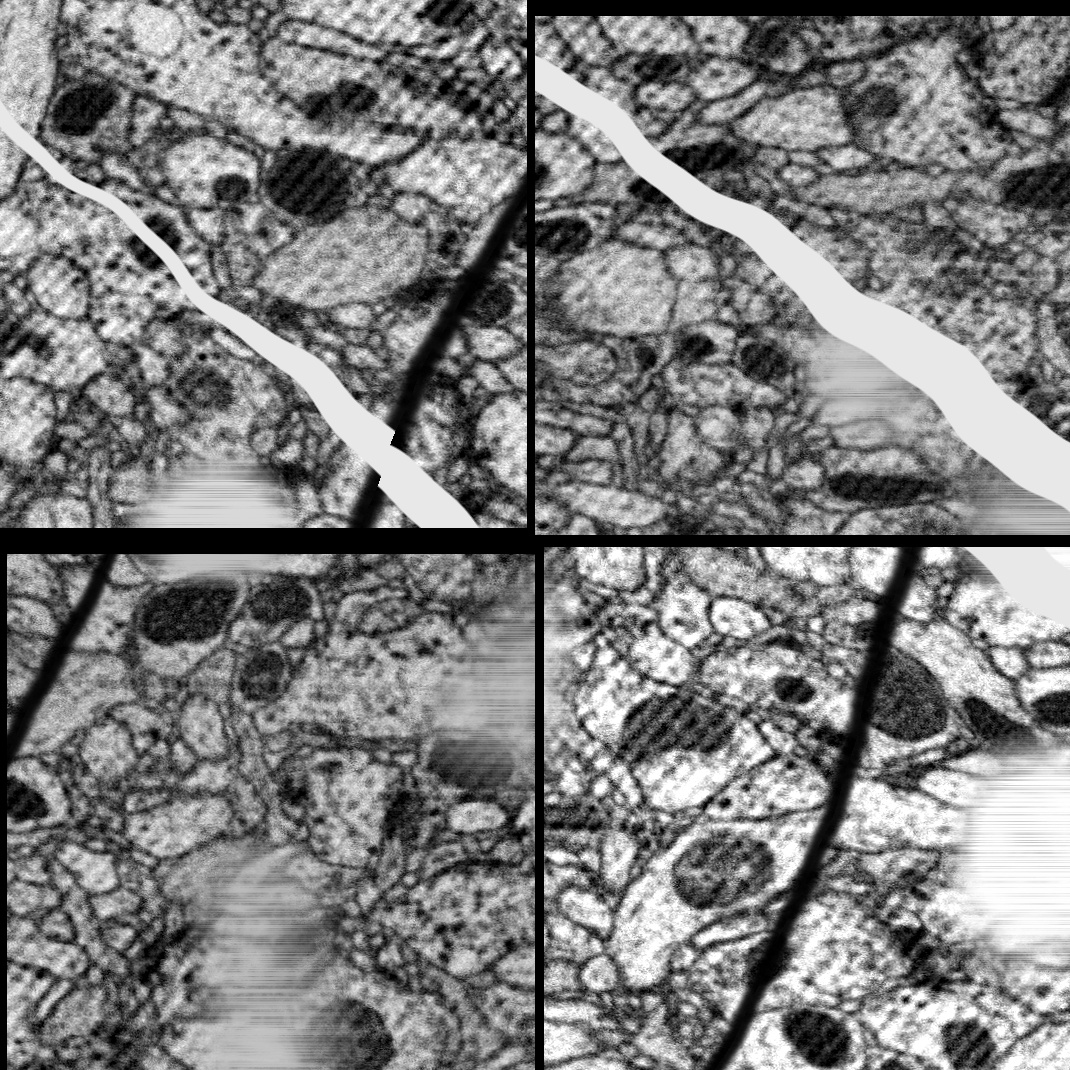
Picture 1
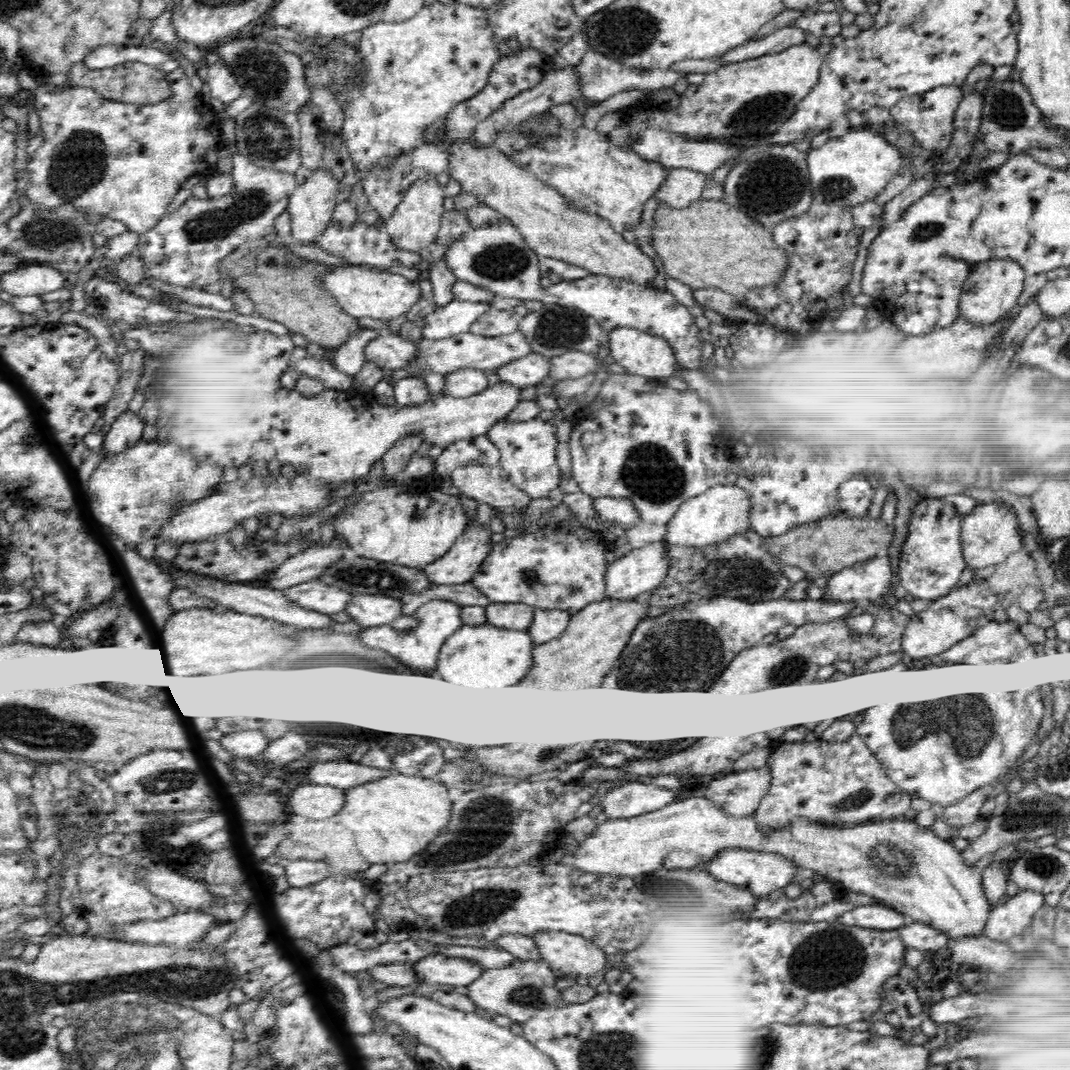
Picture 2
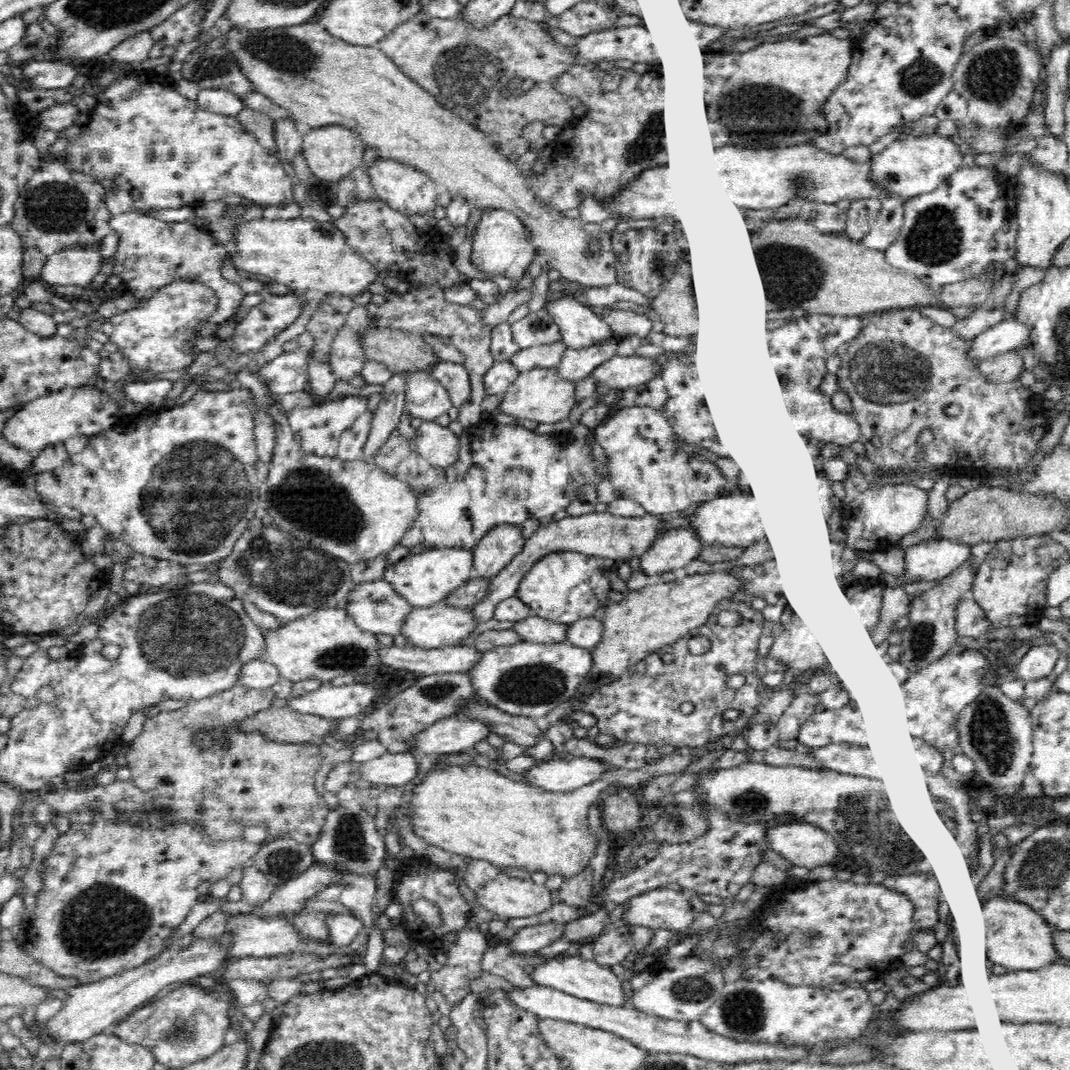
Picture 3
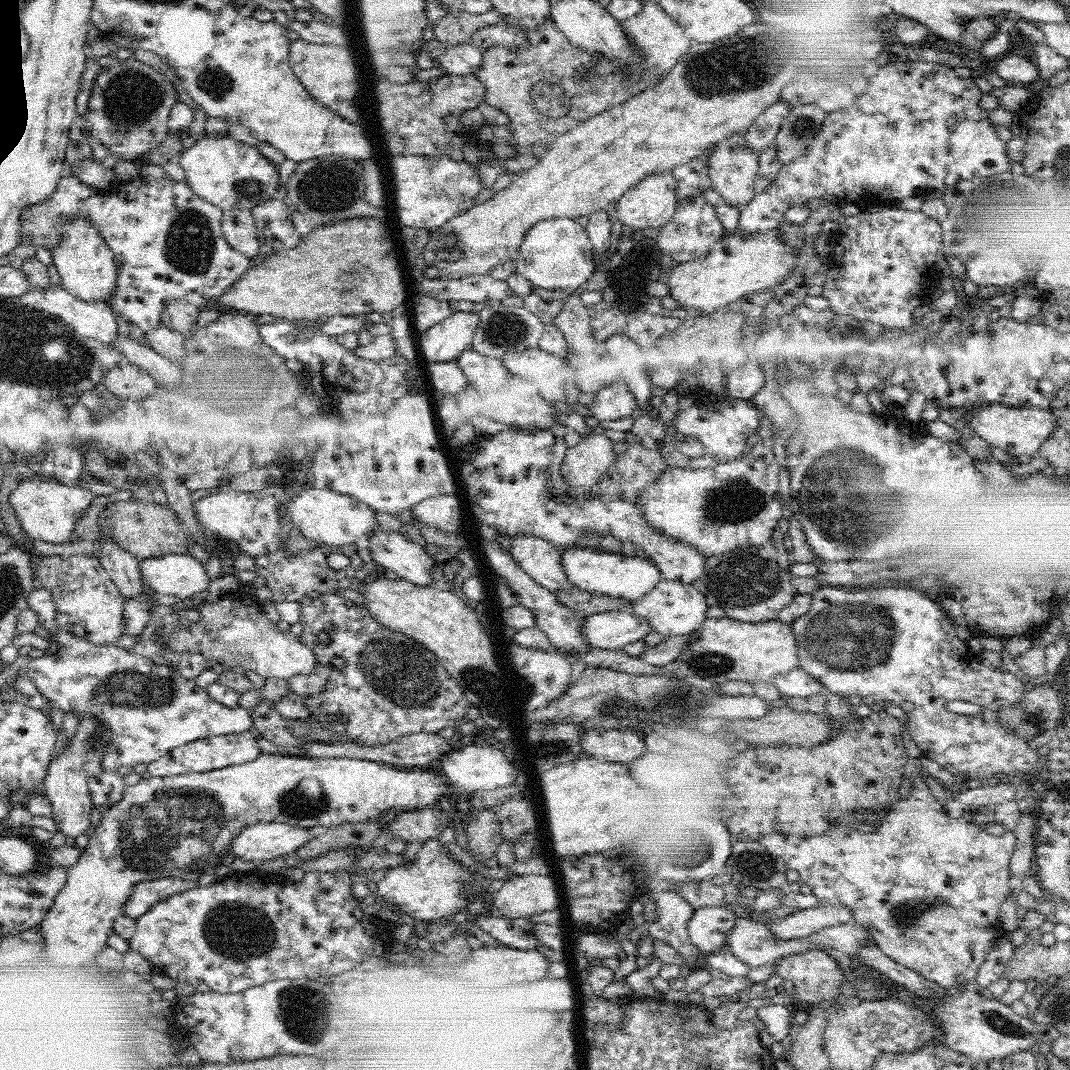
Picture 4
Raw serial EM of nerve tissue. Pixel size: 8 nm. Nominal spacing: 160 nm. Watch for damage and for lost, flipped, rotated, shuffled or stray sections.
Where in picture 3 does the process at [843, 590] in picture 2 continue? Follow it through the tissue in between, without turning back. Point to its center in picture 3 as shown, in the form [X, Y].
[937, 558]

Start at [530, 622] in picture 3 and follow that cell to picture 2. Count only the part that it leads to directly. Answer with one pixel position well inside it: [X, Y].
[509, 615]

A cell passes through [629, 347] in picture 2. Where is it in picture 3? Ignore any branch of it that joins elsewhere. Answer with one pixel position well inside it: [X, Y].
[578, 325]

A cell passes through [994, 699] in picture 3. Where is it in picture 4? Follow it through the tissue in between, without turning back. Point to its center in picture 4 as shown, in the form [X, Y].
[66, 782]

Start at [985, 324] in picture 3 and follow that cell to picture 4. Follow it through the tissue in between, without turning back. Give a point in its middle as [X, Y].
[164, 342]

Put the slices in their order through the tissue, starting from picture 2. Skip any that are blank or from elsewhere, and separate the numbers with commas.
2, 1, 4, 3

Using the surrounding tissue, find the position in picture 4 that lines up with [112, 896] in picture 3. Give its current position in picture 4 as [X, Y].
[918, 892]

